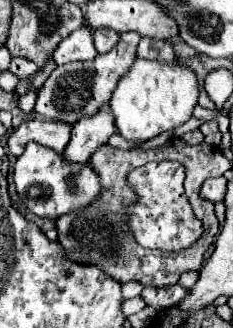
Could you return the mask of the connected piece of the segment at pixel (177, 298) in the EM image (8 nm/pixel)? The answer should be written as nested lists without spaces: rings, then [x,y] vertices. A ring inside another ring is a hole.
[[[176,284],[176,286],[166,286],[166,288],[144,288],[140,298],[144,300],[146,308],[164,310],[174,302],[182,302],[188,294],[190,294],[190,288],[182,288]]]

